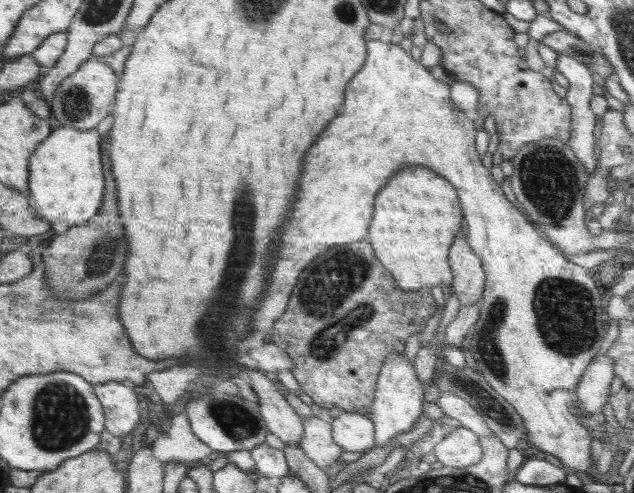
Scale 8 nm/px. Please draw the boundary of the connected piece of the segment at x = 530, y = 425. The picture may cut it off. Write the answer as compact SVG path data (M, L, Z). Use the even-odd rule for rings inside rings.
M380 39L367 41L367 49L371 54L367 56L367 68L361 68L347 84L343 112L331 120L327 132L323 132L323 140L315 144L315 152L311 152L311 160L307 160L307 172L303 172L303 192L299 192L299 208L295 208L295 216L291 216L287 232L283 232L283 248L275 248L273 252L274 264L269 276L275 276L275 284L271 284L271 292L267 292L267 296L261 296L259 312L253 314L251 331L260 331L267 339L271 328L283 315L289 294L303 268L335 244L363 240L373 218L373 200L377 192L399 170L407 166L425 166L446 177L458 189L463 212L466 213L467 241L482 260L482 268L486 272L485 291L477 302L479 318L465 347L473 352L476 368L481 370L485 382L521 416L527 440L535 448L558 458L569 471L585 472L591 466L593 432L569 412L571 404L567 408L567 402L571 402L571 398L567 392L578 388L586 368L601 348L601 340L605 338L599 306L600 290L584 267L569 262L561 251L557 252L547 240L543 240L523 212L505 198L503 190L481 164L475 150L475 124L459 108L455 108L454 99L449 98L449 86L435 80L427 67L415 62L399 46L397 39L390 43Z

